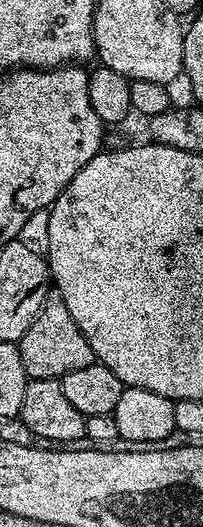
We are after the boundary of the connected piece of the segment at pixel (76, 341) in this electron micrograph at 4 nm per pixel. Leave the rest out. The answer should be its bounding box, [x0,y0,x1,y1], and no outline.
[19,293,95,379]

